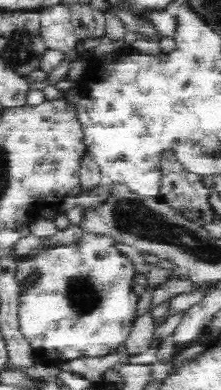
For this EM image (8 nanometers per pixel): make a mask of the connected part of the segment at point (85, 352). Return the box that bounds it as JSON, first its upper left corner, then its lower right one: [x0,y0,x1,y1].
[16,231,139,362]

